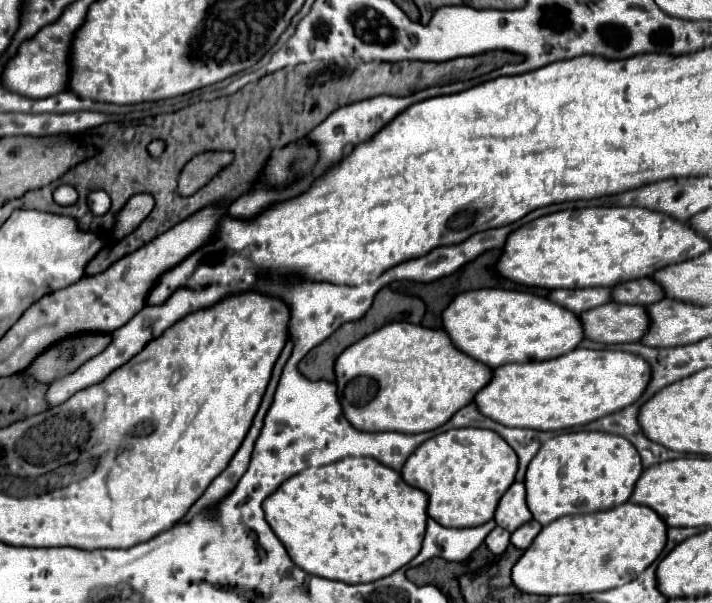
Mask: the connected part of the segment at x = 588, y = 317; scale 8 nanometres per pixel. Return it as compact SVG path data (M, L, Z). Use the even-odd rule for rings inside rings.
M617 302L583 312L579 318L585 326L585 338L603 344L639 342L651 324L647 308Z

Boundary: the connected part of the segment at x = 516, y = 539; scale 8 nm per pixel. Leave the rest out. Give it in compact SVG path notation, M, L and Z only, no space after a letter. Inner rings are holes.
M531 520L527 524L523 524L521 528L517 528L513 534L511 534L511 544L521 548L521 550L527 550L531 546L531 542L535 540L535 536L541 532L541 524L537 524L537 520Z

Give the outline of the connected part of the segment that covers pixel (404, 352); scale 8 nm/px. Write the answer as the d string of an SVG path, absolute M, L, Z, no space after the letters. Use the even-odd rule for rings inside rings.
M391 322L363 340L349 346L335 362L337 374L337 390L339 402L347 420L367 432L381 430L399 430L393 426L401 426L401 432L417 434L443 426L455 412L473 402L473 396L489 384L493 378L493 370L483 362L463 354L447 336L447 332L435 328L423 328L409 322Z

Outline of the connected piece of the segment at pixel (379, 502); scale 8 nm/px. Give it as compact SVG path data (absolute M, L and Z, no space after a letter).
M367 456L343 458L339 462L321 468L307 468L291 476L271 496L265 498L263 510L267 524L283 542L291 560L299 568L309 574L341 580L347 584L375 582L409 564L421 550L427 524L425 492L407 486L399 472Z

